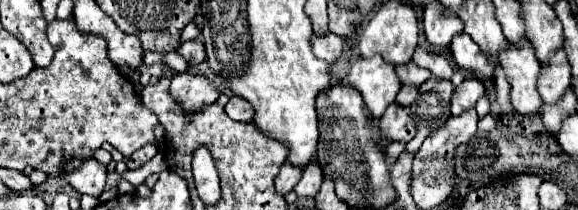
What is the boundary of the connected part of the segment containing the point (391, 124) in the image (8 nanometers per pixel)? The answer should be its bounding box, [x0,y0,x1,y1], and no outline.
[377,104,415,142]

